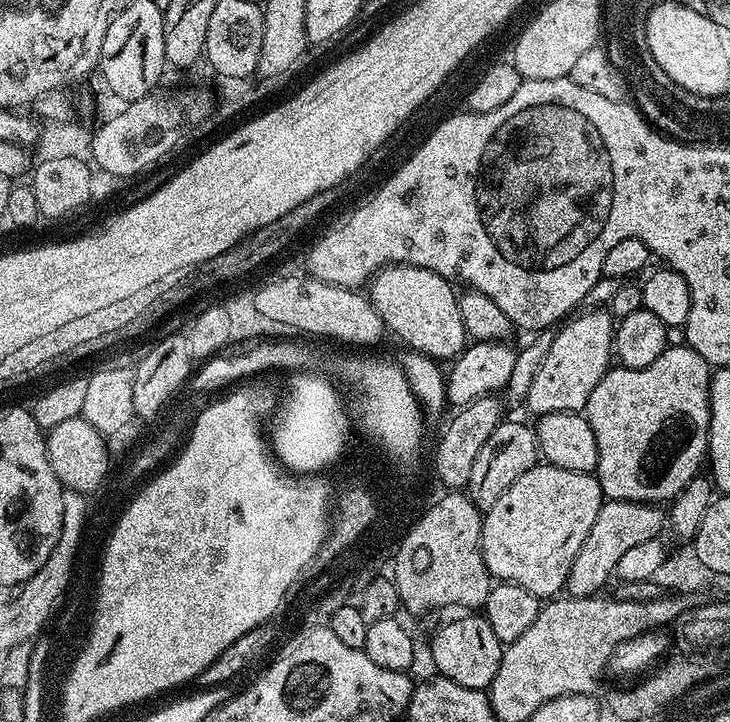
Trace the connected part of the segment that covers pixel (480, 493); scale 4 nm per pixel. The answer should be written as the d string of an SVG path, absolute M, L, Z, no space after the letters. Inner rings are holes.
M501 419L494 434L486 438L486 446L478 450L478 458L474 458L474 470L470 470L466 494L477 508L487 510L502 498L502 494L506 494L506 490L510 490L510 486L514 486L514 482L518 482L518 478L522 478L522 474L526 474L526 470L535 468L540 459L540 444L533 425L523 424L520 420Z

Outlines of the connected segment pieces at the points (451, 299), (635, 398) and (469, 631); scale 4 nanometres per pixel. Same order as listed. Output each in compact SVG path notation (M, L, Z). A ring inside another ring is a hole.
M413 264L381 268L370 281L370 299L385 329L401 340L401 345L430 356L437 362L451 361L466 347L466 333L458 292L444 277Z
M687 346L665 348L662 354L658 354L658 358L654 358L654 362L650 366L608 369L606 375L598 382L598 386L594 386L594 394L590 394L586 409L590 430L594 430L594 438L598 442L598 462L594 475L607 499L629 500L635 504L654 505L659 505L660 500L671 502L697 476L701 471L700 463L703 465L708 455L708 431L710 430L710 390L708 388L712 384L712 373L713 369L702 358L702 354L698 354Z
M464 614L461 620L452 620L444 624L432 636L432 660L439 675L458 682L458 686L491 689L494 674L502 662L505 645L500 643L498 634L490 630L490 622L480 614Z

